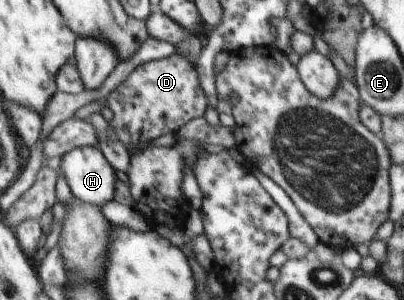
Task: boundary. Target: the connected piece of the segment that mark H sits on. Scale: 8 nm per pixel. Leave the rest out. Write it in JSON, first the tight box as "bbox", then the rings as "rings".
{"bbox":[53,147,118,206],"rings":[[[75,147],[53,165],[63,173],[75,199],[95,206],[114,200],[118,178],[99,147]]]}

